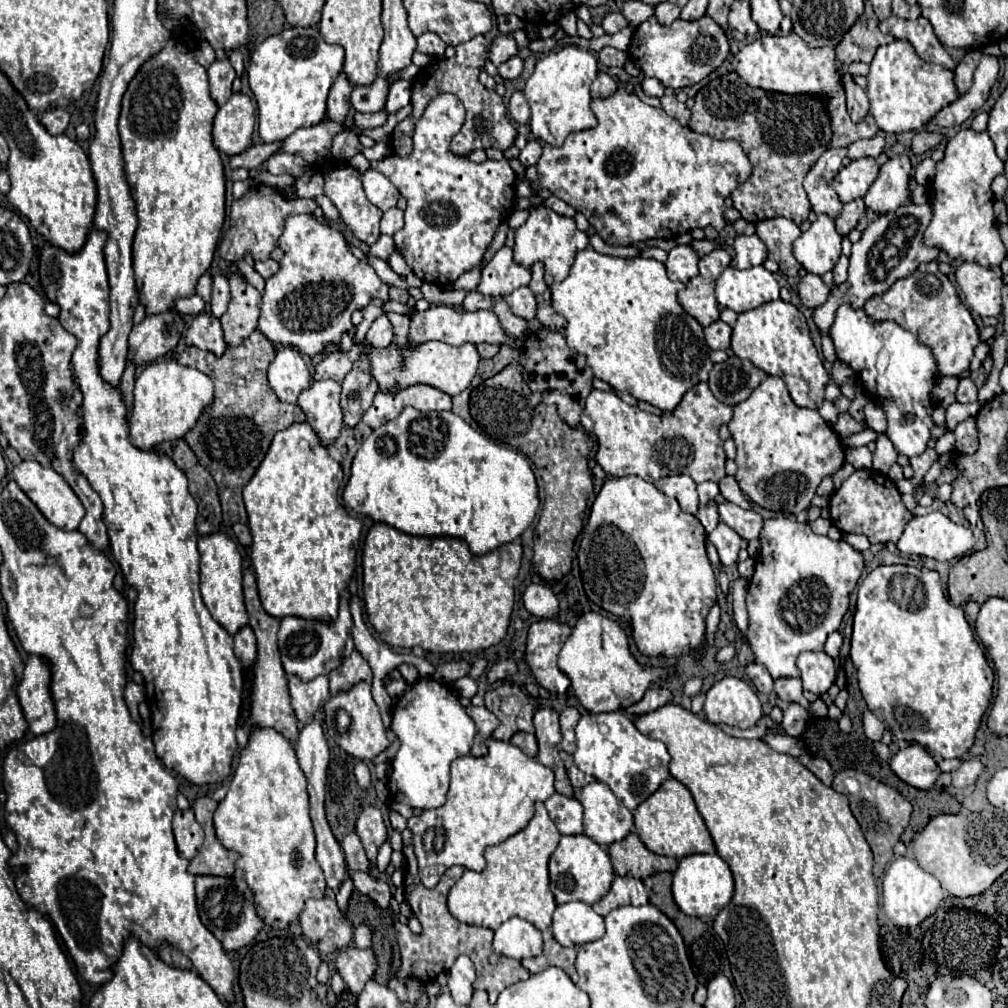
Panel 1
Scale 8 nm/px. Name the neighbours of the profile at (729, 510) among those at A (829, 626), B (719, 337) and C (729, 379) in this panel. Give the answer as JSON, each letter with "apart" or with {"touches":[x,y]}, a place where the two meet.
{"A":{"touches":[760,529]},"B":"apart","C":"apart"}

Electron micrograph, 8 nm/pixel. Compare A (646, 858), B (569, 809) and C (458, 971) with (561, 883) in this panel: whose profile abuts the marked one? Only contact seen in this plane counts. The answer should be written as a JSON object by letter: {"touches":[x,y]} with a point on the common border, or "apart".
{"A":{"touches":[611,861]},"B":{"touches":[572,834]},"C":"apart"}

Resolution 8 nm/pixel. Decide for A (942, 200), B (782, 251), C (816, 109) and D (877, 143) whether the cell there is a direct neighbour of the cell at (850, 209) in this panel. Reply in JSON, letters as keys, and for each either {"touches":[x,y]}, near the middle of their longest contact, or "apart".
{"A":"apart","B":"apart","C":"apart","D":"apart"}

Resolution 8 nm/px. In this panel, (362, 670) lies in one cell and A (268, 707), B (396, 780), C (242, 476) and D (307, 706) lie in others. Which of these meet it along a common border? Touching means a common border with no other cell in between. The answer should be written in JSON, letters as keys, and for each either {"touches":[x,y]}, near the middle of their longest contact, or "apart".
{"A":"apart","B":"apart","C":"apart","D":{"touches":[329,686]}}

